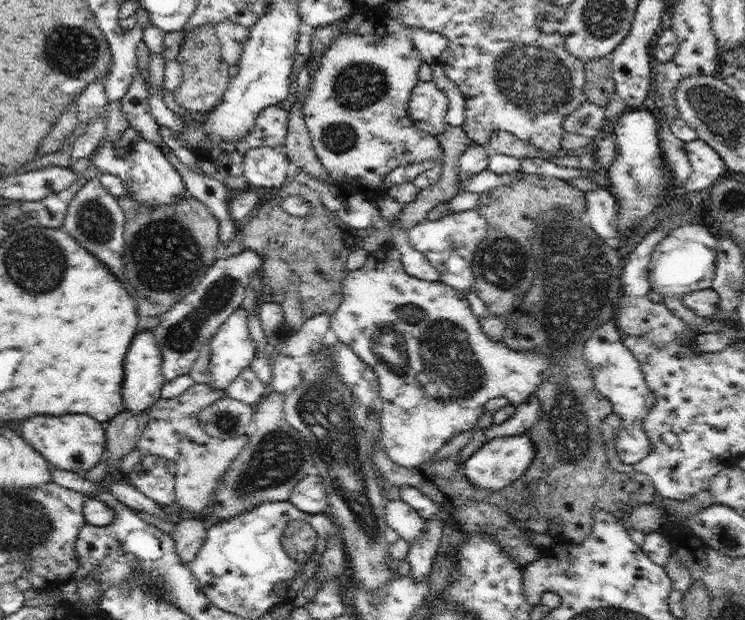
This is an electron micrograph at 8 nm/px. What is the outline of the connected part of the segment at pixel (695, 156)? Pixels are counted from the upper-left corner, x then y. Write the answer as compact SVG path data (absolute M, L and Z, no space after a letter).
M698 138L685 142L686 152L692 167L691 175L681 186L679 193L698 192L712 186L729 173L722 157L712 146Z

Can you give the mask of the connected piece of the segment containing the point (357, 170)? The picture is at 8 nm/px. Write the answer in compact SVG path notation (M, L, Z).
M383 5L377 9L365 9L369 10L366 21L350 33L338 35L322 52L302 113L314 152L332 181L349 193L375 201L387 194L382 184L391 170L410 162L435 161L438 157L442 160L442 146L434 135L416 126L407 111L412 89L420 79L419 68L423 64L420 52L410 38L408 26L386 14Z

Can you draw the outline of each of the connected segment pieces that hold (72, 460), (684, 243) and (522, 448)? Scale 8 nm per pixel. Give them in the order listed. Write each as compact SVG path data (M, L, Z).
M36 414L22 422L22 437L30 443L50 465L62 470L71 470L79 474L96 466L107 450L105 425L87 414Z
M686 223L675 228L656 246L650 264L651 289L664 297L683 299L686 294L712 287L715 276L718 242L704 225Z
M526 434L494 438L494 440L487 441L463 462L463 472L472 486L496 491L518 480L531 466L530 461L534 455L536 455L536 446Z

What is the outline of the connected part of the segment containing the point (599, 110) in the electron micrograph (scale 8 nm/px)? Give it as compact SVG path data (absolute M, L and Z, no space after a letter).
M584 102L578 110L570 113L564 119L562 128L564 132L578 133L582 136L598 136L599 138L604 134L602 126L604 124L604 117L606 108L592 104L592 102Z

